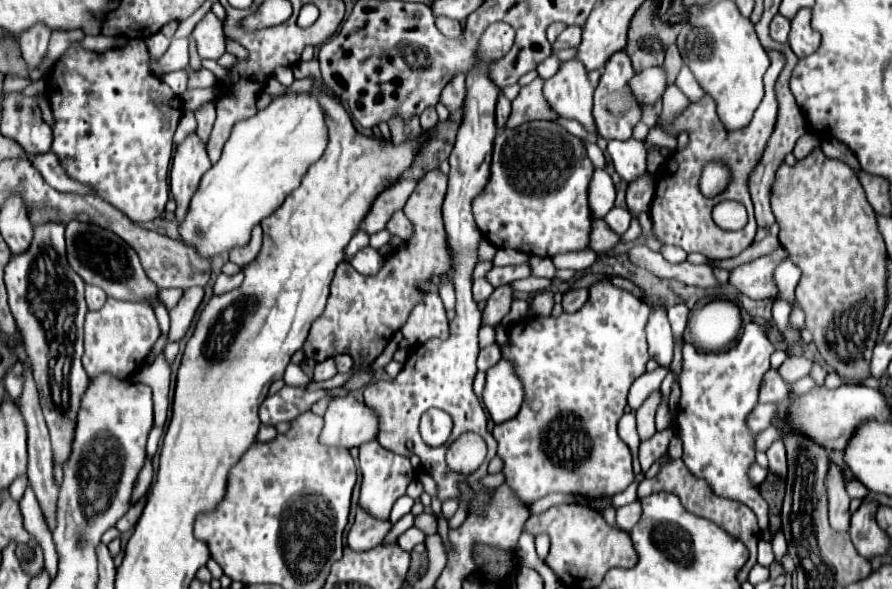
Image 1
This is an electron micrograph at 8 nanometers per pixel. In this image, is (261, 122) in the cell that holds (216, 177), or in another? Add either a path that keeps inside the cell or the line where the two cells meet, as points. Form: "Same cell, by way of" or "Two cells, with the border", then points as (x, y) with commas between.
Same cell, by way of (236, 152)

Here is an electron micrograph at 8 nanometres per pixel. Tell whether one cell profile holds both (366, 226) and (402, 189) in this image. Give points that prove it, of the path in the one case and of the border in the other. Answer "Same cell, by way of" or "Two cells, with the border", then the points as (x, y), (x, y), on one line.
Same cell, by way of (383, 209)

